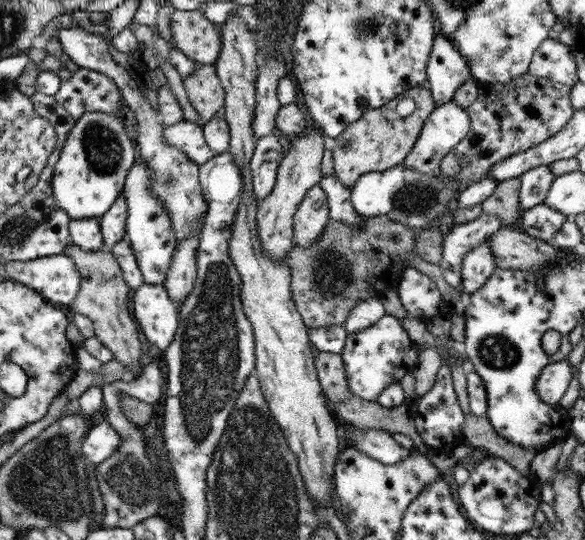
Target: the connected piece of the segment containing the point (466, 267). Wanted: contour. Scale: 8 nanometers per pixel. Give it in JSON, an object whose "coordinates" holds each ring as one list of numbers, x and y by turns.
{"coordinates":[[486,241,469,250,462,262,462,291,471,295,484,286,496,268,496,259]]}

